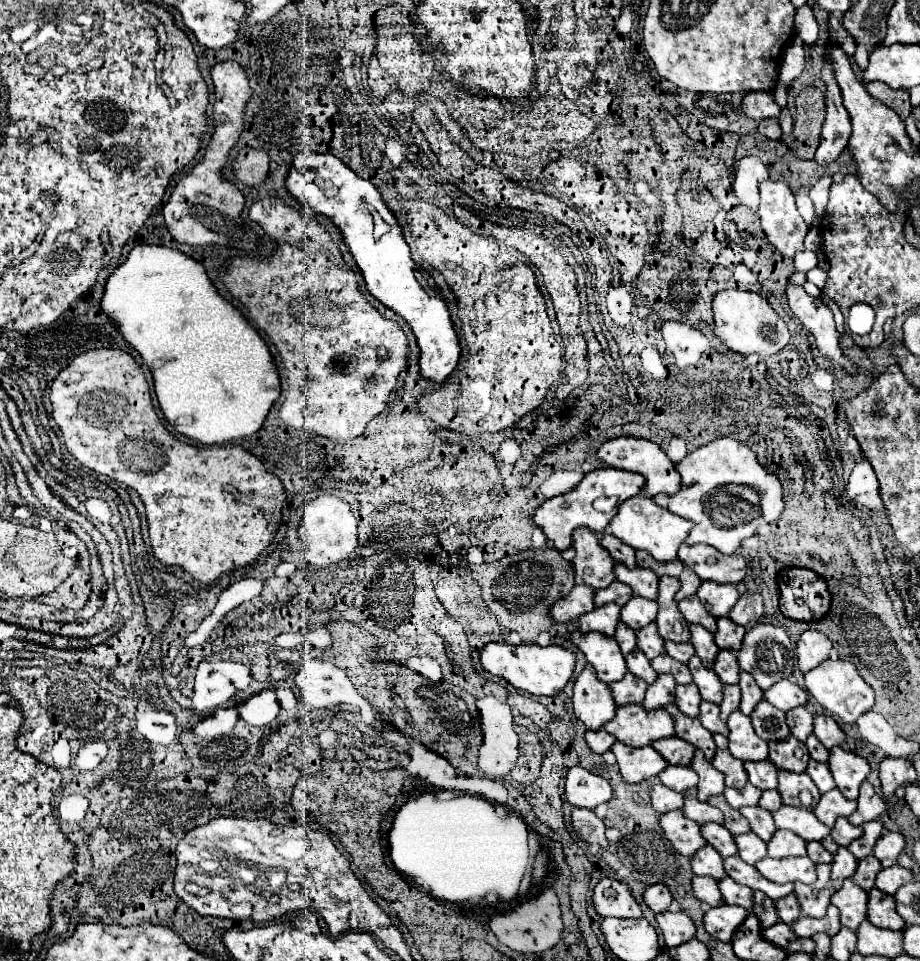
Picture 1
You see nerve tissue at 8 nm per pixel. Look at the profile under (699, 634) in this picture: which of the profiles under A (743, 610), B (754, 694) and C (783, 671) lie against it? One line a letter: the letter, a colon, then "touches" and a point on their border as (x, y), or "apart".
A: apart
B: apart
C: apart

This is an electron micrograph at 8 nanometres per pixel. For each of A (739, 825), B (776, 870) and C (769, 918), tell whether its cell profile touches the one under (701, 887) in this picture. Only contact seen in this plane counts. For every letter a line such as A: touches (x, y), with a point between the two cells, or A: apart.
A: apart
B: apart
C: apart

